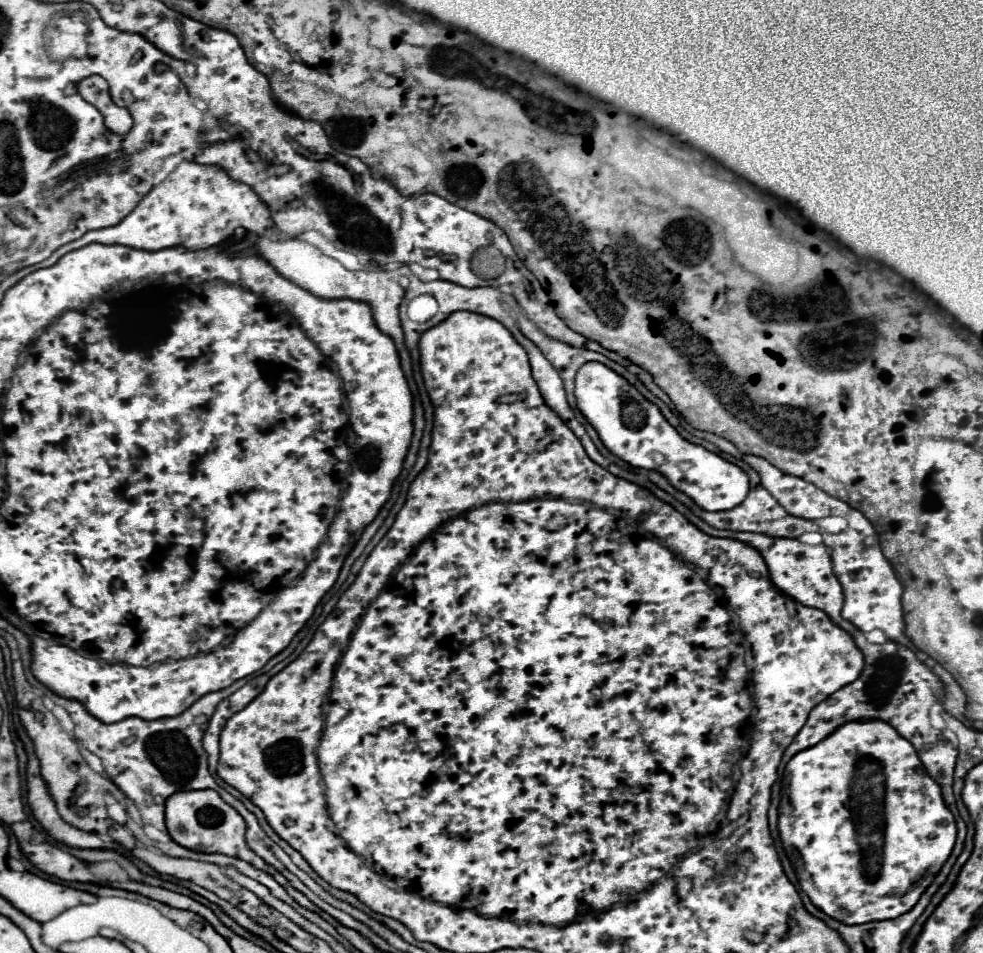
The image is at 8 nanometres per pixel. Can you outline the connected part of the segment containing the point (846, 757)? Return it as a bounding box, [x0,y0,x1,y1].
[777,720,957,924]

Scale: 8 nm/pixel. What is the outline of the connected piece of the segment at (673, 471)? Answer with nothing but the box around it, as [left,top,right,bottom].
[575,362,749,512]

